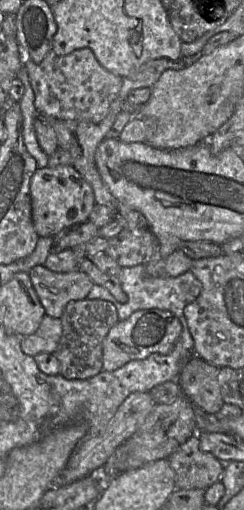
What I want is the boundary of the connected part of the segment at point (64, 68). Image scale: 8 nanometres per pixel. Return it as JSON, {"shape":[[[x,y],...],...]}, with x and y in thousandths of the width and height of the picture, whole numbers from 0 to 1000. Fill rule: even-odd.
{"shape":[[[365,94],[307,98],[266,110],[234,110],[209,100],[160,125],[148,125],[98,108],[94,131],[111,137],[143,184],[143,214],[164,229],[299,237],[348,235],[385,241],[410,239],[443,225],[451,206],[484,190],[500,169],[500,151],[434,137]]]}

